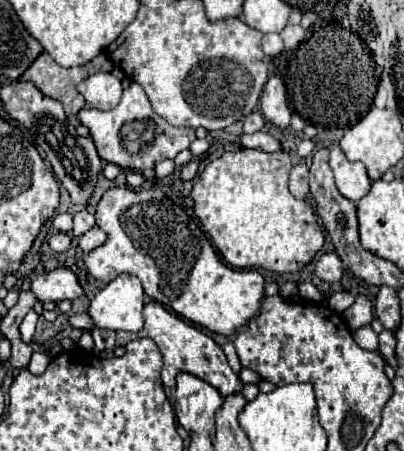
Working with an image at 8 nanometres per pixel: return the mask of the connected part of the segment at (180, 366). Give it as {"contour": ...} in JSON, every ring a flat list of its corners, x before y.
{"contour":[[156,301,154,303,148,303,144,307,144,321,146,321,144,323,144,329,138,331,138,333,118,331,116,333,116,345,124,347,126,343,130,343,136,337,148,337,148,339,152,339,158,345,158,349,160,349,160,353,164,357,162,383,166,387,174,387,176,385,176,375,178,373,190,373,190,375,196,375,202,381,210,383,212,387,216,387,222,393,222,397,228,397,228,395,234,395,234,393,240,393,242,391,242,381,230,369,222,347,216,345,216,341,212,337,204,335,194,325,186,323,180,315,168,311,162,303,156,303]]}

